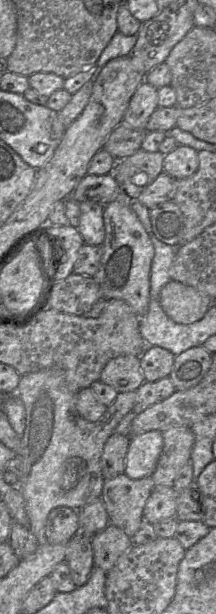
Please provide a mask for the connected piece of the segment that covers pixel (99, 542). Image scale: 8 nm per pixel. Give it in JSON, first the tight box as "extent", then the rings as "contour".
{"extent":[91,524,133,573],"contour":[[[109,524],[92,537],[91,544],[94,565],[107,573],[114,567],[120,556],[132,547],[133,542],[121,529]]]}

